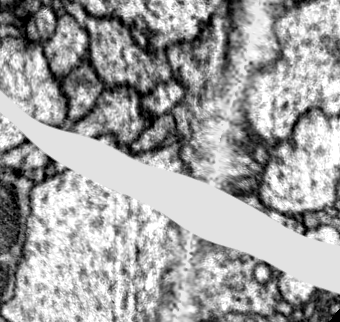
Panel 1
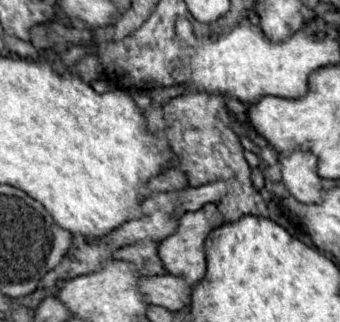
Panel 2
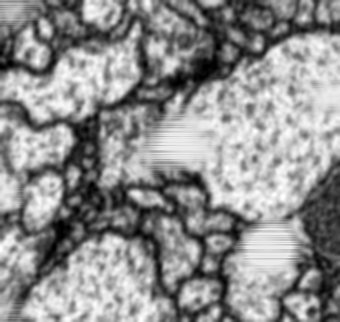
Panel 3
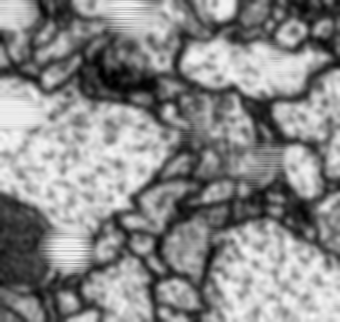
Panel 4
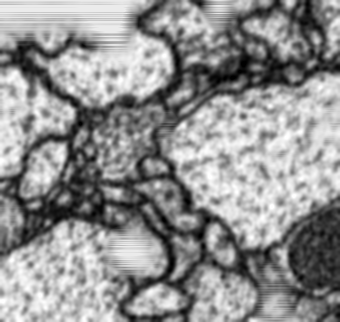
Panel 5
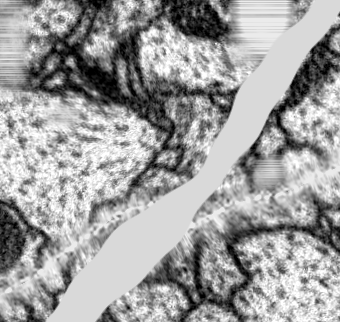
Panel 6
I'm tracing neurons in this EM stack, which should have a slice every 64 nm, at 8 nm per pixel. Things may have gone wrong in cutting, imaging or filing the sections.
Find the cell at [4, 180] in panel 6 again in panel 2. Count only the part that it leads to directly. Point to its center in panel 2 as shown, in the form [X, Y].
[25, 130]

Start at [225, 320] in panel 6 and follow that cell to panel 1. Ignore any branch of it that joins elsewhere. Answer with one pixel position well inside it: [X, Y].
[67, 44]

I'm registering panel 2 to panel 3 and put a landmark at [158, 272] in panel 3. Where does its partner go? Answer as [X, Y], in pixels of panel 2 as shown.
[206, 263]

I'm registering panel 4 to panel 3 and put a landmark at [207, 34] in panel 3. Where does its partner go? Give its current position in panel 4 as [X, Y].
[104, 45]

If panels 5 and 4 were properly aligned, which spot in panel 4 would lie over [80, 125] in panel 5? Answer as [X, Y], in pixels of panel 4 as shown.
[270, 120]

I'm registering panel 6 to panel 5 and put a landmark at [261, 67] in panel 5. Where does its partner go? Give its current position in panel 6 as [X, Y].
[61, 64]

